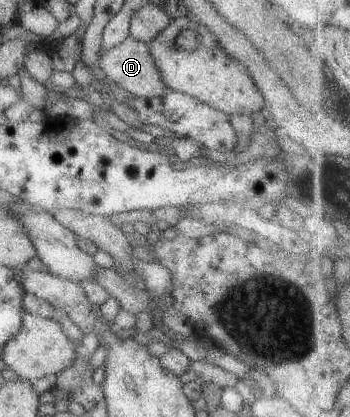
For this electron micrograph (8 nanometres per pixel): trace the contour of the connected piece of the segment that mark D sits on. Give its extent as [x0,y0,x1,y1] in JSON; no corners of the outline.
[99,36,168,98]

